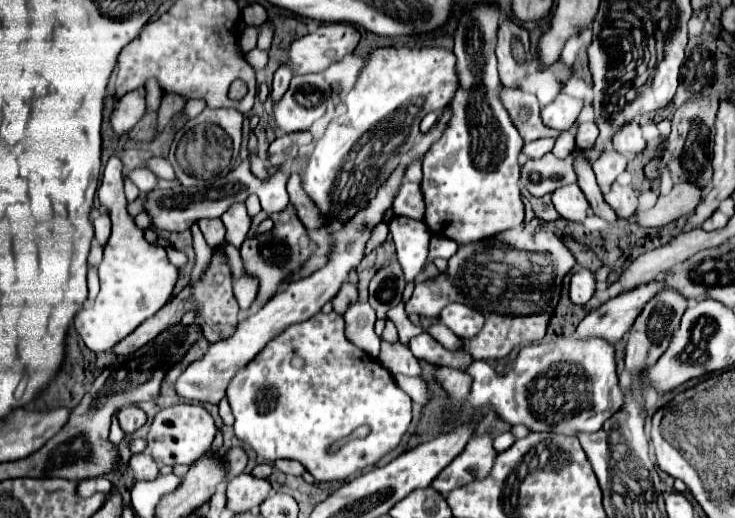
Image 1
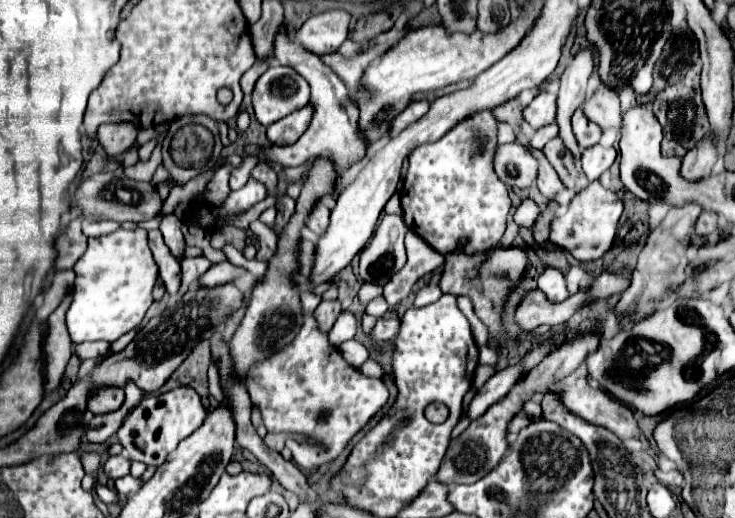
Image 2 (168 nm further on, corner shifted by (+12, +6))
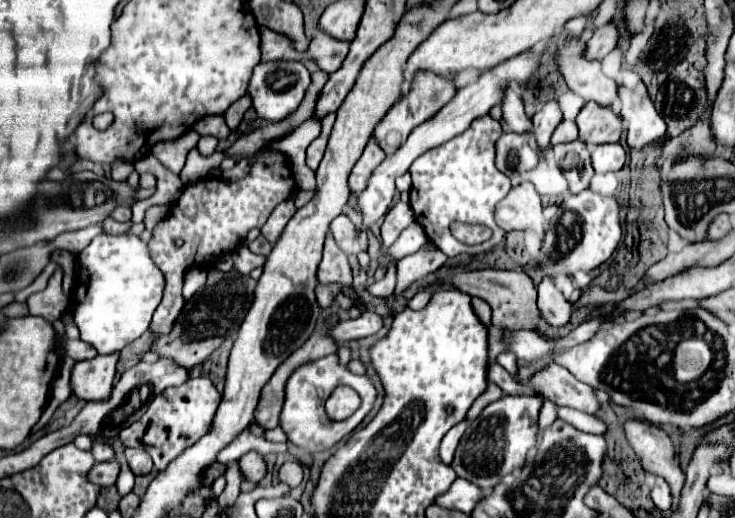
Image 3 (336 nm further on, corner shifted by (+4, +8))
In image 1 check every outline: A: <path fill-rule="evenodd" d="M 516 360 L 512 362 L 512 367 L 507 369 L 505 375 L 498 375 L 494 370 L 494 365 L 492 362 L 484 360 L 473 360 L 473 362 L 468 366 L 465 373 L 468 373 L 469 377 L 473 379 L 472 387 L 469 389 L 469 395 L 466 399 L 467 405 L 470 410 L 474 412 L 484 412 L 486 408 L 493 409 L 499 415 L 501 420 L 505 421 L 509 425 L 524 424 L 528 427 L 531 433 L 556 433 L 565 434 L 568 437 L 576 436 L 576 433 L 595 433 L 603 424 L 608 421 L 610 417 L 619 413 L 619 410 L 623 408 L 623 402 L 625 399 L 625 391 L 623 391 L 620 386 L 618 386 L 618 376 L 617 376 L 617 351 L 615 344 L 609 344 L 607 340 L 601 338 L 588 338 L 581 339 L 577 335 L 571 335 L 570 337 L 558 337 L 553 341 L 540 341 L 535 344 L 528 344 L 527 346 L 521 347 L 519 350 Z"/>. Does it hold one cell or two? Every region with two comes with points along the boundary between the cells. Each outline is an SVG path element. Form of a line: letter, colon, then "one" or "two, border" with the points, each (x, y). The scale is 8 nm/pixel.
A: one

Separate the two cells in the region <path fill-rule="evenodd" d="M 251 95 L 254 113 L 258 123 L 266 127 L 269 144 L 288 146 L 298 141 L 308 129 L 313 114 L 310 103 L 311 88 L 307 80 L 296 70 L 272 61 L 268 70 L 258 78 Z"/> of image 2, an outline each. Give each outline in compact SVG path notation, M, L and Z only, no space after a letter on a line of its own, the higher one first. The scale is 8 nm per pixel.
M272 61L254 85L252 106L258 123L267 126L310 103L311 88L296 70Z
M311 103L305 108L300 108L291 115L281 118L266 128L268 143L276 146L288 146L300 139L308 129L313 110Z

